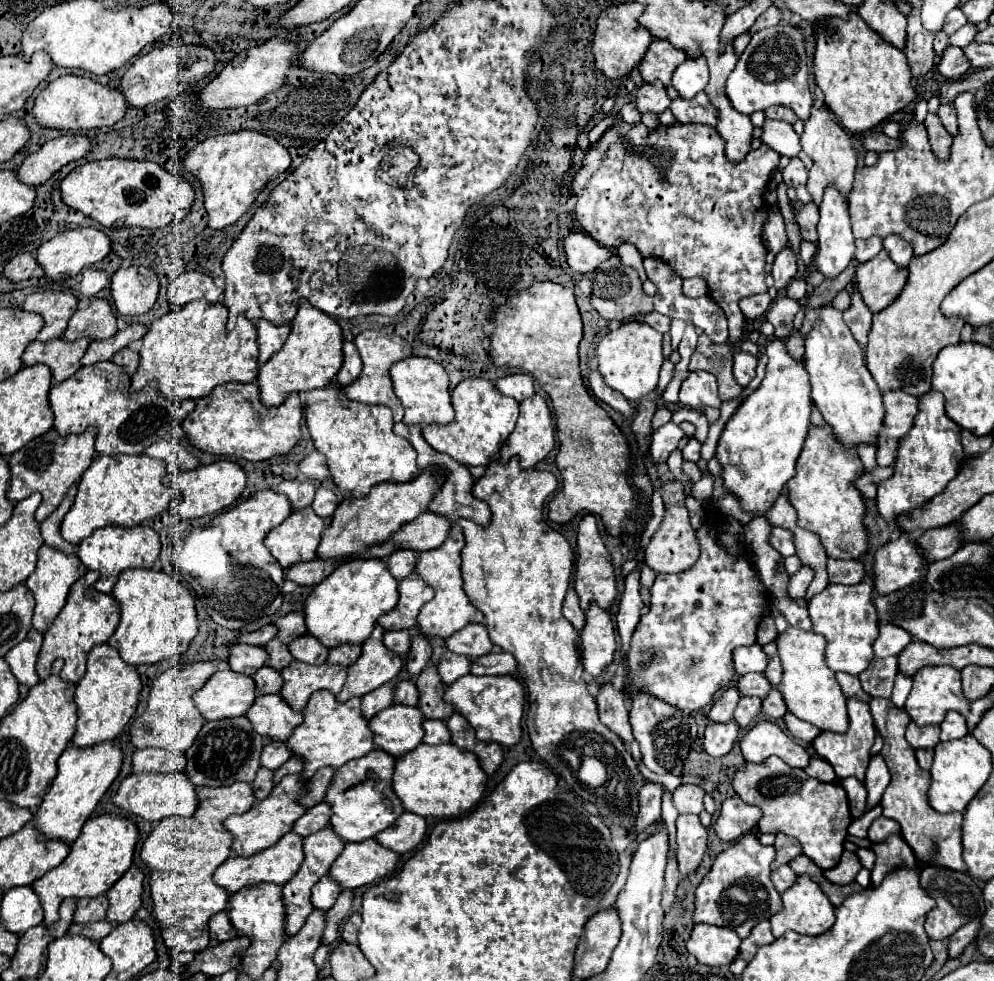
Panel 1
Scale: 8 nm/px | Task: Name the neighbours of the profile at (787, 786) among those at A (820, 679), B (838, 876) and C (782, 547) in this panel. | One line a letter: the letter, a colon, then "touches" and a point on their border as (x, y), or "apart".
A: apart
B: touches (837, 863)
C: apart

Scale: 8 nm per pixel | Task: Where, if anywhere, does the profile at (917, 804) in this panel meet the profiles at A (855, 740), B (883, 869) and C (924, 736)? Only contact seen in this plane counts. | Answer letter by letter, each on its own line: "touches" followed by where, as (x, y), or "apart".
A: touches (872, 718)
B: touches (910, 847)
C: touches (907, 740)

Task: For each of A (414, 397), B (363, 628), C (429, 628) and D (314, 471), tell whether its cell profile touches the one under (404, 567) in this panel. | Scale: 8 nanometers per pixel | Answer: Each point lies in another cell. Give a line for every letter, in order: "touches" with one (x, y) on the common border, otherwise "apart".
A: apart
B: touches (391, 572)
C: touches (416, 562)
D: apart

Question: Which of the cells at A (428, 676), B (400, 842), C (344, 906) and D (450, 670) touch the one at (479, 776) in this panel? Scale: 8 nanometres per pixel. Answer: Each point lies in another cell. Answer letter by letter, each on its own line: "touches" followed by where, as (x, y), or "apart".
A: touches (436, 719)
B: touches (416, 814)
C: apart
D: apart

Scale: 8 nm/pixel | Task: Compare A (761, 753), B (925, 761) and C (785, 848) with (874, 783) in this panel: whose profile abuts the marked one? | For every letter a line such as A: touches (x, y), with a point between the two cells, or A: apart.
A: apart
B: apart
C: apart

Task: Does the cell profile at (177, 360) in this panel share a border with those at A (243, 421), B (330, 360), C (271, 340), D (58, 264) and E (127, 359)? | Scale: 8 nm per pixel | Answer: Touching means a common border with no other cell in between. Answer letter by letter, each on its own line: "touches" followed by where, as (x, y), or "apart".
A: touches (224, 385)
B: touches (257, 373)
C: touches (257, 342)
D: apart
E: touches (138, 364)

